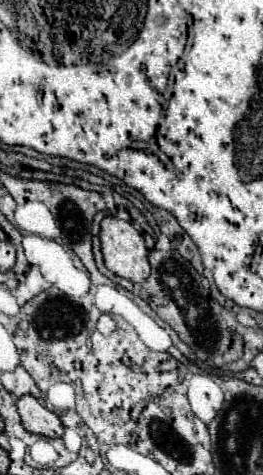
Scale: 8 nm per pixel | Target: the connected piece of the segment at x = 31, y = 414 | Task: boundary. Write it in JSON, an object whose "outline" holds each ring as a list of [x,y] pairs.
{"outline":[[[34,396],[18,398],[18,414],[22,416],[22,426],[32,434],[40,434],[46,438],[64,436],[64,424],[58,414],[42,406]]]}

